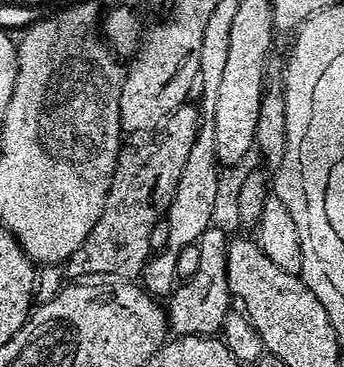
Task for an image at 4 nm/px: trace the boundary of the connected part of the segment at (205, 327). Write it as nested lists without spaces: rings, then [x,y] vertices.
[[[213,226],[206,229],[196,241],[198,246],[197,273],[194,274],[192,280],[181,283],[166,300],[168,326],[173,337],[215,337],[223,329],[224,320],[230,311],[230,293],[226,274],[229,239],[229,233],[224,233],[219,226]]]

